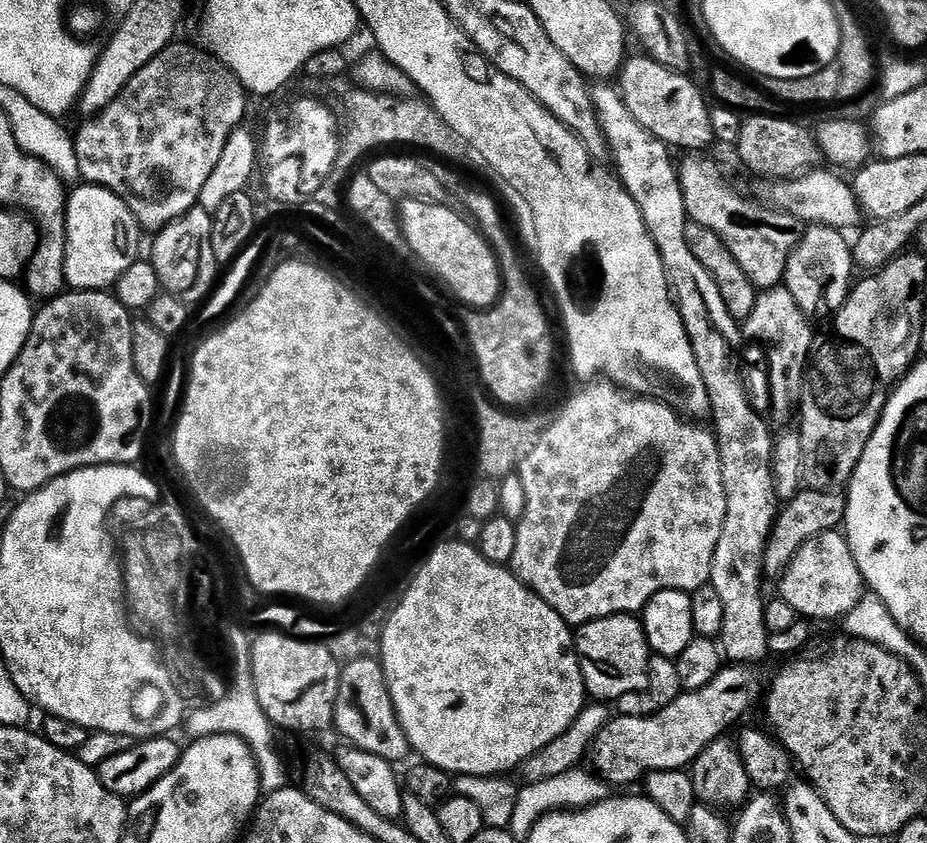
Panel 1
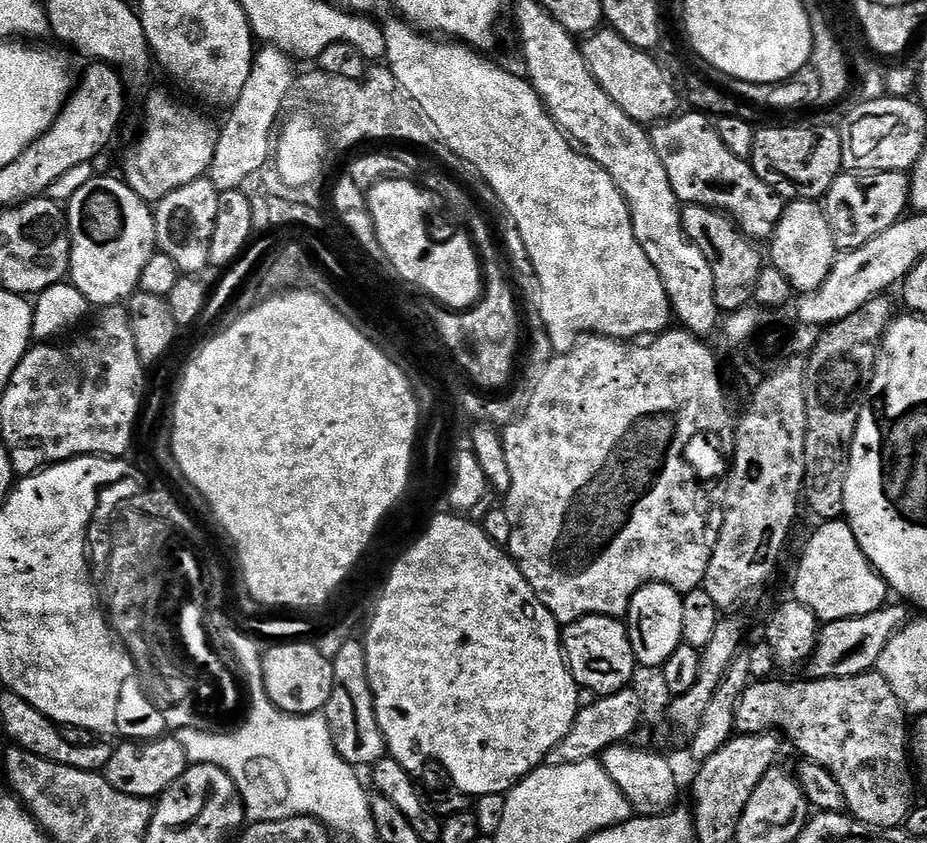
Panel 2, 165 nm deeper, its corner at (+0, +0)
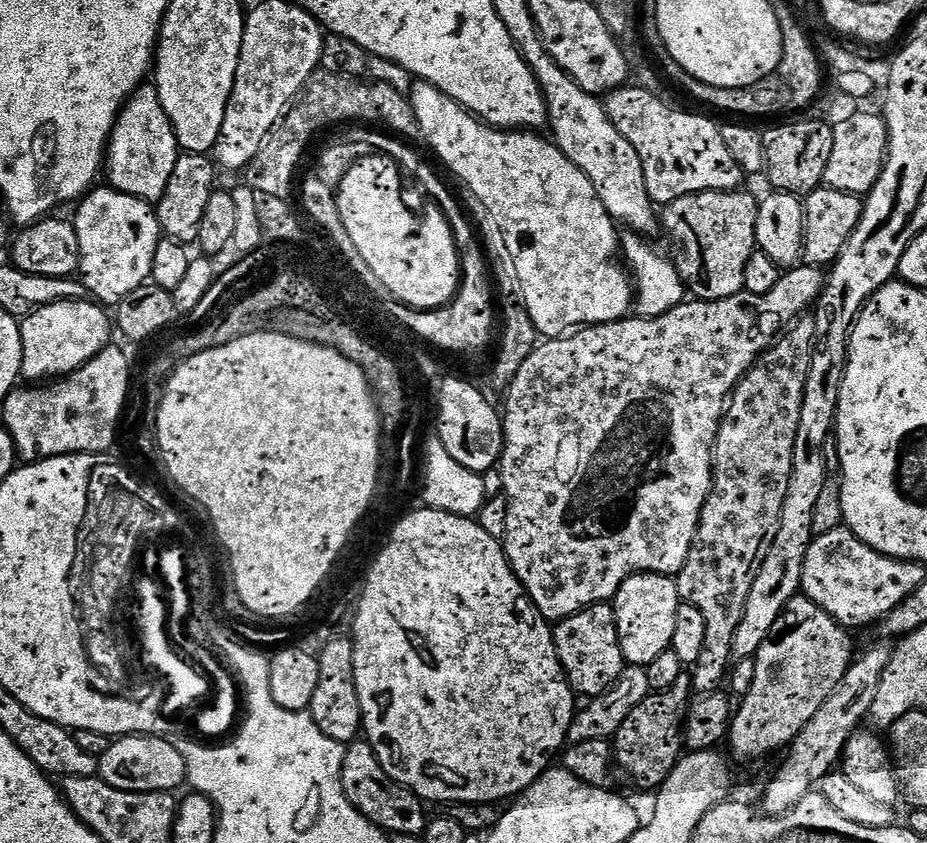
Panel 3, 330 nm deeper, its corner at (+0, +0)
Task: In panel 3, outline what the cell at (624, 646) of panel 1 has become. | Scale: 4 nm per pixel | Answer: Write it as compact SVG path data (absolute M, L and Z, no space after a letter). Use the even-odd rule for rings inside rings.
M611 603L592 604L555 625L556 653L569 684L582 695L600 696L620 677L626 666L620 635L616 629L616 610Z

